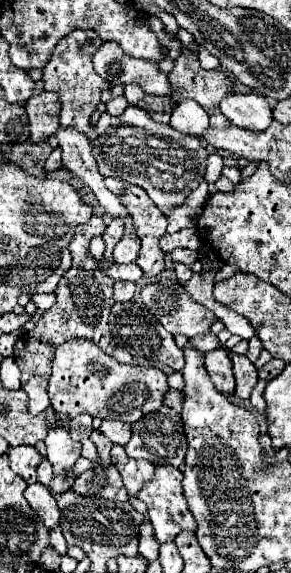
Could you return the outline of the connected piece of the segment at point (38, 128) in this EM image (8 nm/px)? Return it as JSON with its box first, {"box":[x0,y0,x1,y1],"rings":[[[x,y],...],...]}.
{"box":[24,92,60,142],"rings":[[[56,92],[36,94],[24,104],[24,108],[28,112],[28,120],[32,128],[32,134],[30,134],[32,142],[42,142],[60,128],[58,124],[60,100]]]}

